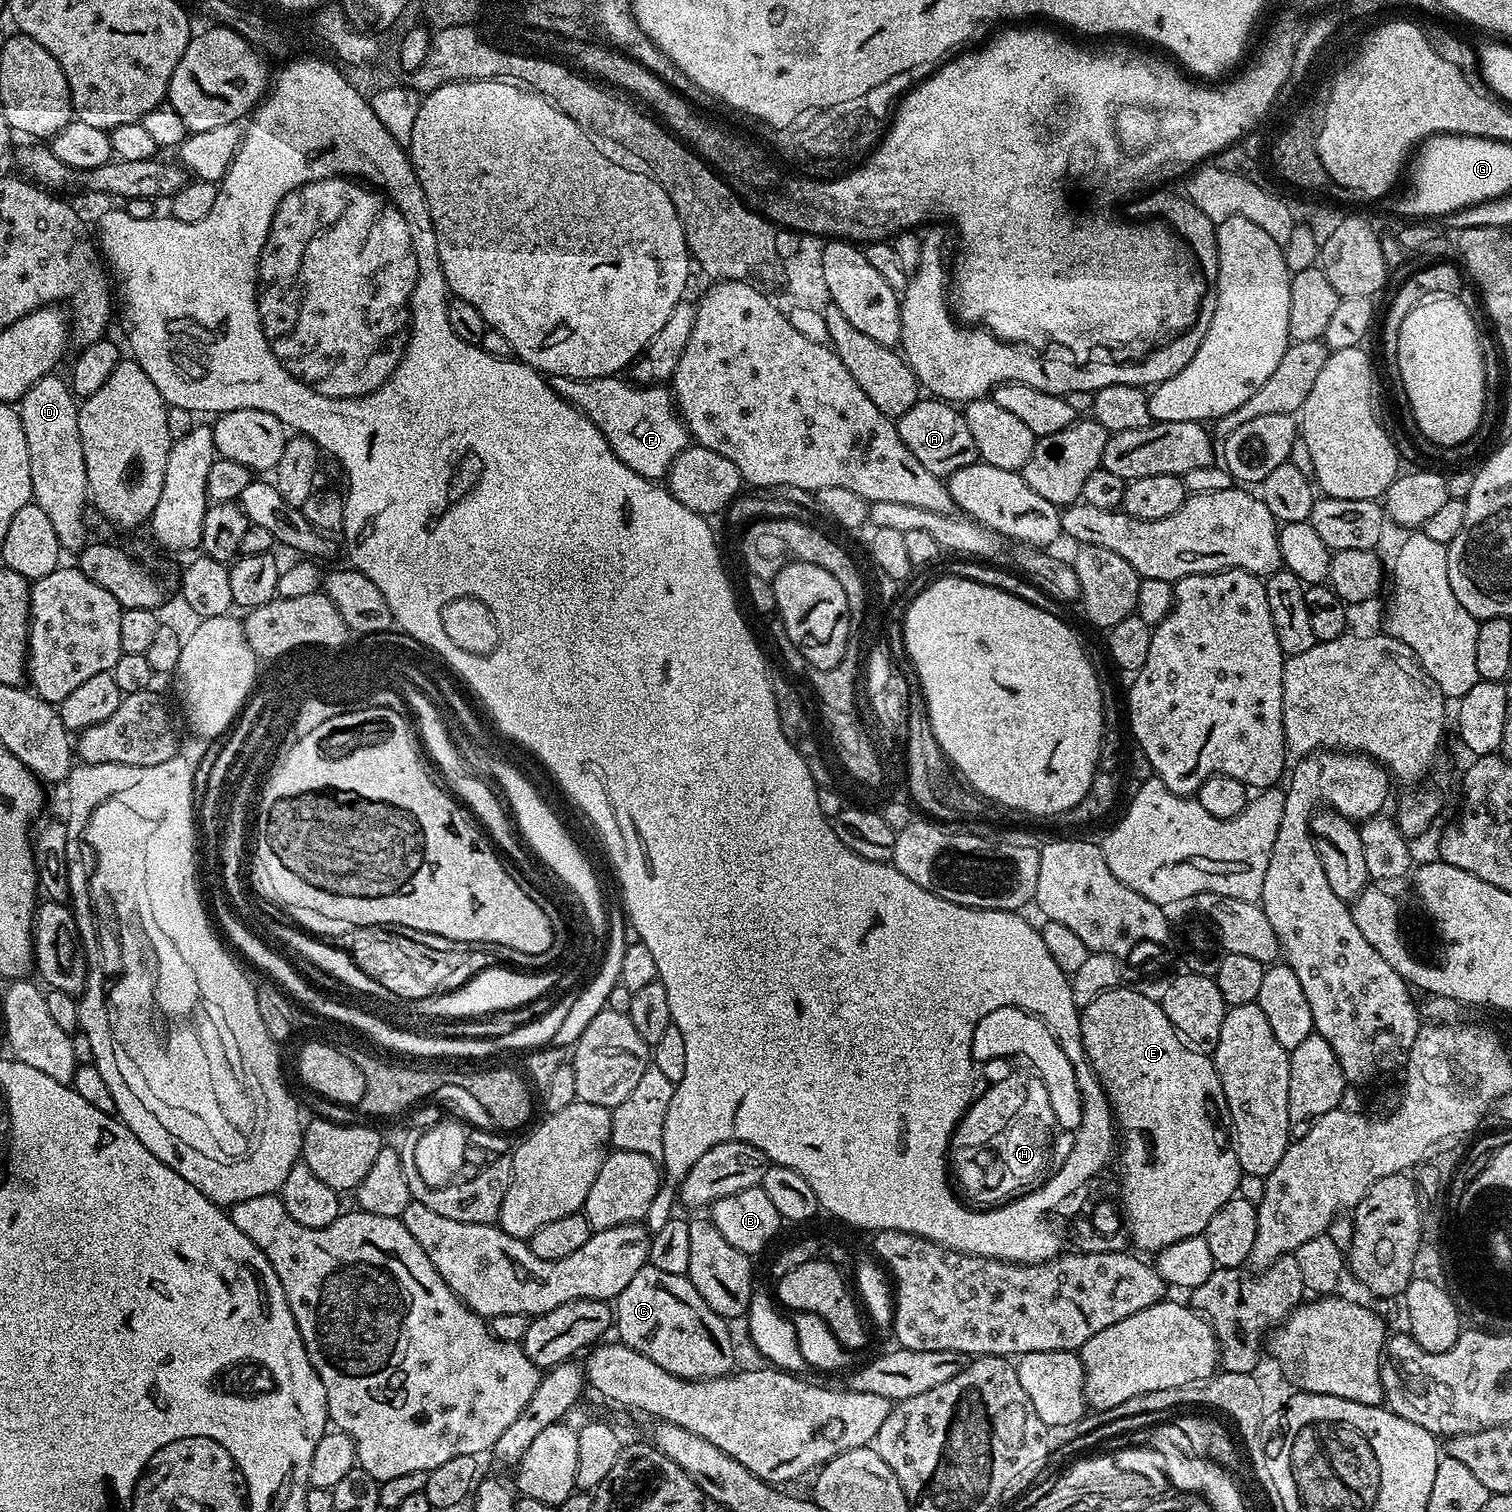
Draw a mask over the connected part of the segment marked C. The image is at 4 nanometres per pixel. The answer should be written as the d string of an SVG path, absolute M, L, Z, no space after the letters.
M649 1263L630 1278L626 1290L614 1301L614 1332L620 1335L619 1343L646 1354L650 1362L658 1362L662 1370L683 1380L709 1380L733 1371L728 1328L729 1321L702 1302L702 1294L694 1290L687 1276L666 1274Z

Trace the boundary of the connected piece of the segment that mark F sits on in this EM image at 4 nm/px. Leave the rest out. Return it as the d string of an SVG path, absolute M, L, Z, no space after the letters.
M619 375L599 376L589 380L572 380L569 376L553 376L550 383L552 389L559 396L573 404L606 438L610 450L614 450L616 457L630 470L634 470L639 476L645 476L647 480L660 482L667 477L670 466L682 454L684 448L689 447L690 437L687 427L680 419L679 412L676 411L674 397L667 387L664 386L637 386Z

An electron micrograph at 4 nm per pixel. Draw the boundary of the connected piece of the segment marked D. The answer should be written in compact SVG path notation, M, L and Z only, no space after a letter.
M49 374L34 382L34 386L30 386L28 393L18 401L18 411L22 430L26 434L26 450L30 454L32 499L45 512L46 518L50 518L61 549L65 553L79 553L89 539L88 528L84 525L84 507L89 507L90 497L86 478L86 458L82 454L82 438L78 434L80 410L77 397L72 395L72 389L65 381L63 384L56 374Z

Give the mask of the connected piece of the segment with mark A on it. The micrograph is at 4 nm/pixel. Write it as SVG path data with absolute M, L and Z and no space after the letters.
M921 398L917 400L914 406L910 406L910 410L906 410L906 414L899 416L895 425L906 450L910 450L910 454L914 454L914 458L918 458L918 462L922 462L922 466L926 466L926 470L930 470L930 474L947 478L953 476L958 470L962 470L962 466L977 463L978 457L974 446L974 438L970 435L970 430L966 426L964 413L959 407L953 406L947 400Z

